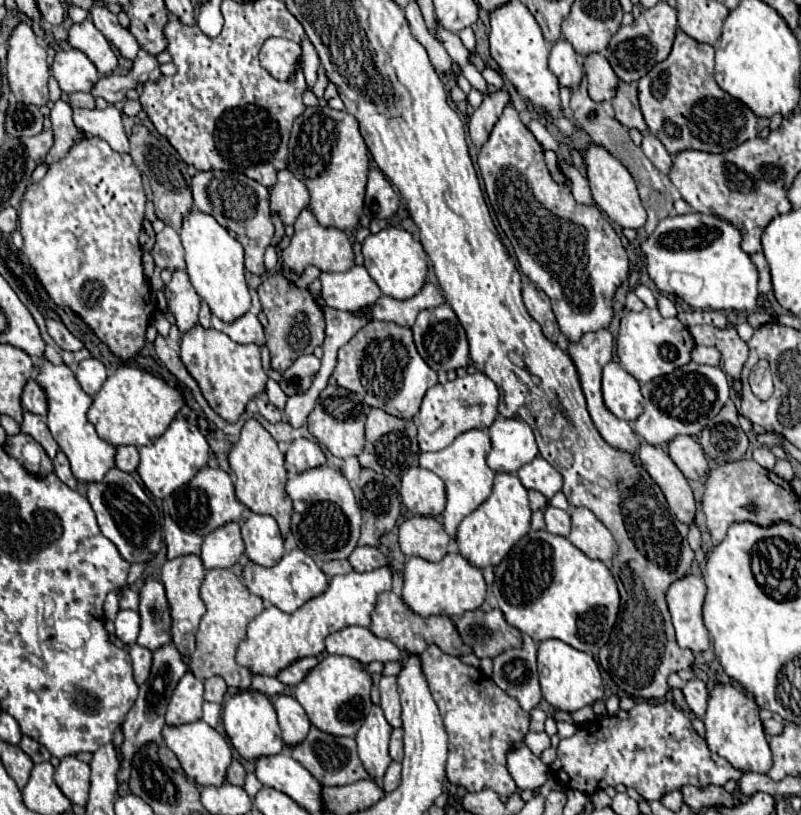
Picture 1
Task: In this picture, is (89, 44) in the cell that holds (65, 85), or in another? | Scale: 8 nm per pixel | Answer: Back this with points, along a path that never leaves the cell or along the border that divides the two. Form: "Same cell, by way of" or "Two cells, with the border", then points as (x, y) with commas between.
Two cells, with the border (72, 48), (77, 48), (84, 52), (92, 61), (92, 64), (96, 66), (96, 70), (100, 75)

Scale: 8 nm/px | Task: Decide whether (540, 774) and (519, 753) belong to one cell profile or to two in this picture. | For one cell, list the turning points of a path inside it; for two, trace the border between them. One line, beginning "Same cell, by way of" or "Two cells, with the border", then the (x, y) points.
Same cell, by way of (527, 763)

